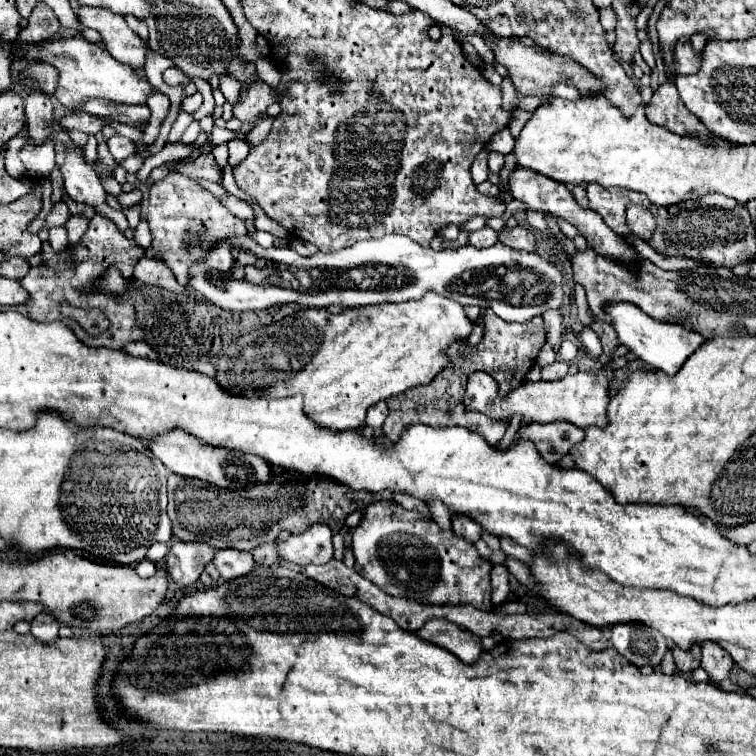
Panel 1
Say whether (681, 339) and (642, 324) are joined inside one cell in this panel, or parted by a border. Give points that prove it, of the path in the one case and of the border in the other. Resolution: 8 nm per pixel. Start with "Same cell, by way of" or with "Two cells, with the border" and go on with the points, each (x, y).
Same cell, by way of (662, 334)

